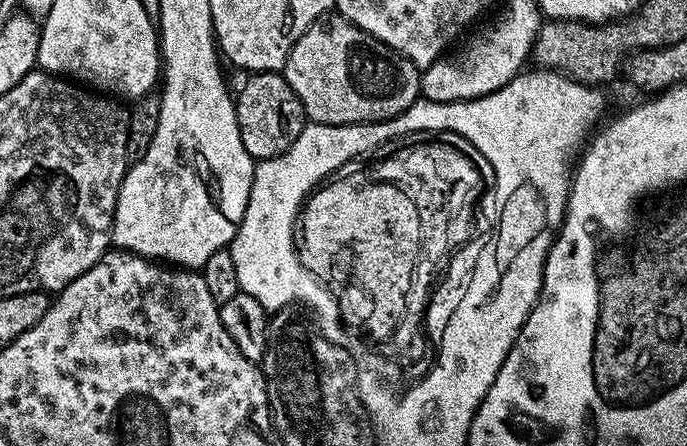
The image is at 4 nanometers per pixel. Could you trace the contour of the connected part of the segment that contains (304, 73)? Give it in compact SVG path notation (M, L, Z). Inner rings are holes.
M339 14L319 16L300 35L286 58L282 74L301 100L307 119L314 124L377 124L379 120L400 116L422 96L422 72L414 62Z

